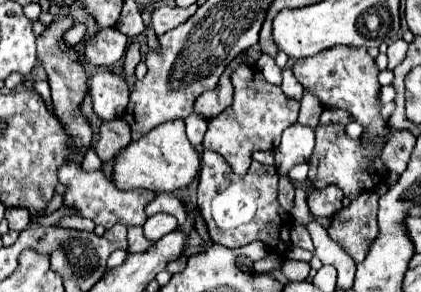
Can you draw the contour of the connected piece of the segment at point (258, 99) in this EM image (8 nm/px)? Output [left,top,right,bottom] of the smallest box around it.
[204,61,300,175]

